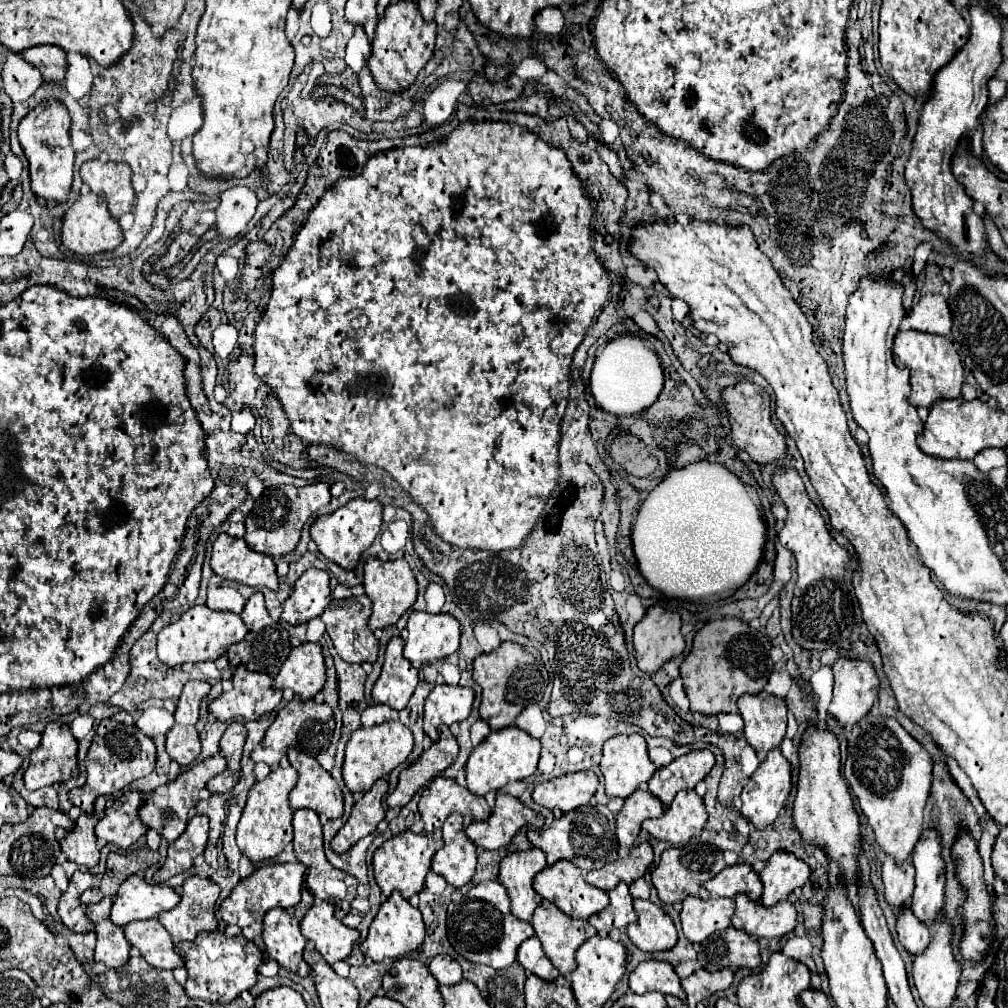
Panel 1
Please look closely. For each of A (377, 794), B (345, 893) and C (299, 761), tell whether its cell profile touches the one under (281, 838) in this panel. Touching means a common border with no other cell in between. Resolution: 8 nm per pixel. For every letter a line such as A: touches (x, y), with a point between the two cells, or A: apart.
A: apart
B: touches (292, 827)
C: touches (293, 787)

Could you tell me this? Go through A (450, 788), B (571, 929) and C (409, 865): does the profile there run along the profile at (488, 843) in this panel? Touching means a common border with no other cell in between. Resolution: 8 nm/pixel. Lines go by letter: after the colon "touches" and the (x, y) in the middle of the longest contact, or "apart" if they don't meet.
A: touches (484, 819)
B: apart
C: apart

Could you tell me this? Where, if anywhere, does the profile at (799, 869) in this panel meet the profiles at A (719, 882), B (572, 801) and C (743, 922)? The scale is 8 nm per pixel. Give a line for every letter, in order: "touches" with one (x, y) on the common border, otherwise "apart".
A: touches (762, 886)
B: apart
C: touches (772, 905)

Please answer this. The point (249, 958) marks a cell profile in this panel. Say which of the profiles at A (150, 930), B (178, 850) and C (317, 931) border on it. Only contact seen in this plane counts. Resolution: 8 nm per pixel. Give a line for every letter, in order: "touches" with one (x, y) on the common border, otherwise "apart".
A: touches (179, 955)
B: apart
C: apart

